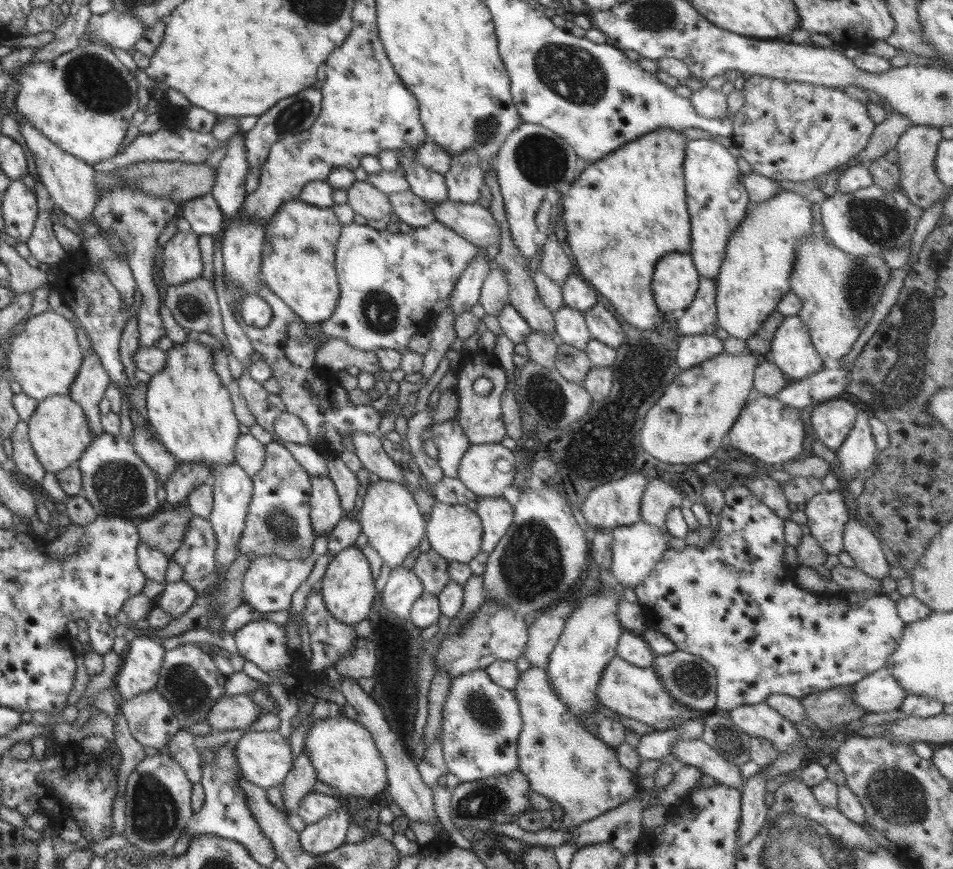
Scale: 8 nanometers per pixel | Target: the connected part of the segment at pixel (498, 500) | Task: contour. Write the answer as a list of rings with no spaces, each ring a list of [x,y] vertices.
[[[480,497],[476,512],[483,526],[481,550],[490,554],[513,521],[513,506],[502,497]]]

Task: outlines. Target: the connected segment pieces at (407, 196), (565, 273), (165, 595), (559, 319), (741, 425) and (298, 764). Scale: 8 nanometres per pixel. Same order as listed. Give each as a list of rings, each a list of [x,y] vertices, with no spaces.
[[[412,191],[388,194],[393,213],[413,228],[424,228],[435,221],[431,207]]]
[[[548,234],[545,244],[540,247],[540,254],[542,254],[542,259],[539,260],[539,270],[542,271],[545,276],[548,276],[554,284],[562,286],[573,269],[572,263],[570,263],[570,260],[566,257],[564,249],[560,247],[554,234]]]
[[[182,579],[178,582],[166,581],[155,605],[176,618],[182,616],[194,604],[198,595],[199,593]]]
[[[564,305],[553,313],[553,318],[558,339],[564,344],[585,351],[593,336],[588,331],[583,314]]]
[[[752,395],[740,411],[738,419],[728,432],[725,444],[754,456],[770,467],[788,460],[798,459],[806,452],[804,449],[804,428],[799,410],[766,395]]]
[[[304,748],[300,755],[293,760],[294,766],[280,786],[282,799],[284,799],[283,807],[286,809],[285,814],[287,815],[296,814],[300,801],[314,791],[317,775],[310,758],[312,757]]]

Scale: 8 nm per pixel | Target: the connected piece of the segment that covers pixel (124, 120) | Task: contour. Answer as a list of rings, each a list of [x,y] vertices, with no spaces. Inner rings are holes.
[[[91,39],[86,47],[78,46],[51,61],[24,65],[12,72],[12,76],[18,81],[14,108],[62,150],[91,165],[120,153],[118,148],[138,110],[139,82],[108,46]]]

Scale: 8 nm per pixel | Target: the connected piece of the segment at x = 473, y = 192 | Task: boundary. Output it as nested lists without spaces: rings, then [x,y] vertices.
[[[470,149],[451,159],[444,178],[448,199],[454,202],[476,203],[480,198],[481,186],[485,184],[478,155]]]

